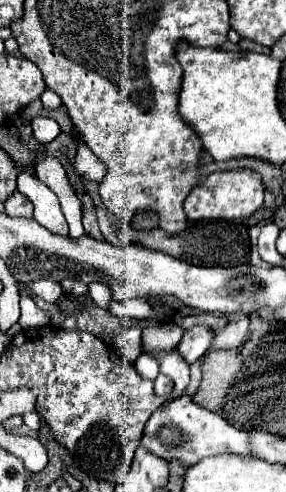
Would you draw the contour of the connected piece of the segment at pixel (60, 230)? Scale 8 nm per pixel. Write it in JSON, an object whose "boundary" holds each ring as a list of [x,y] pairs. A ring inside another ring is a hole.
{"boundary":[[[21,171],[17,177],[17,191],[35,205],[33,219],[39,225],[45,225],[45,229],[51,233],[69,235],[69,227],[67,227],[65,215],[59,207],[57,195],[39,177]]]}

